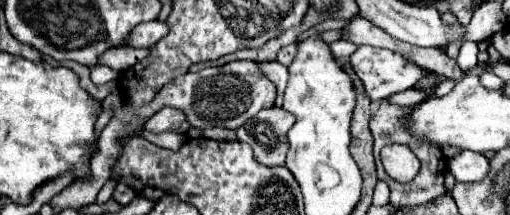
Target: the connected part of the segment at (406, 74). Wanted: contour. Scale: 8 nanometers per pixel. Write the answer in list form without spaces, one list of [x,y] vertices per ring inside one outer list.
[[[359,46],[351,54],[349,64],[363,82],[369,100],[381,100],[409,90],[425,74],[425,70],[405,60],[403,56],[373,46]]]

